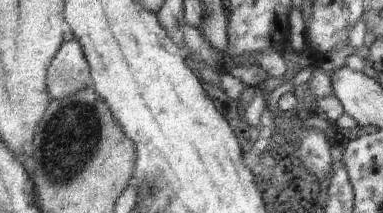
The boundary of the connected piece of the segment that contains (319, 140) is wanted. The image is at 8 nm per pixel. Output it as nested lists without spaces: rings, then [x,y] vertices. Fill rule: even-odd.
[[[303,130],[299,145],[298,157],[301,162],[320,183],[324,184],[324,180],[331,176],[334,165],[327,136],[321,130]]]

